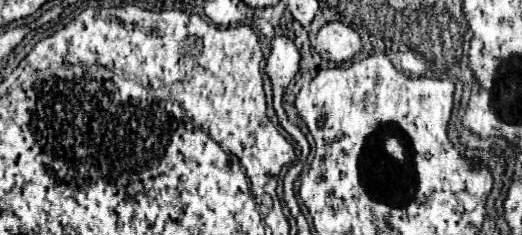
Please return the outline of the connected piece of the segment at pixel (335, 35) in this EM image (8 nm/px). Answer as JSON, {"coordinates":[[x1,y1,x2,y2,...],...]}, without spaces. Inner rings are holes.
{"coordinates":[[328,22,318,32,316,52,322,56,322,60,346,62,360,50,362,50,360,36,342,22]]}

